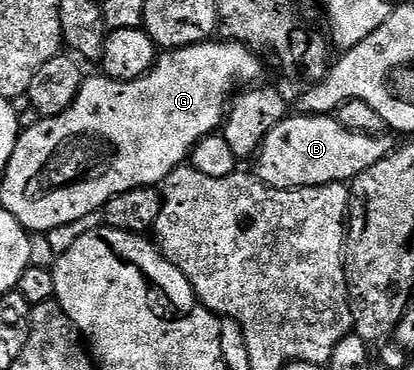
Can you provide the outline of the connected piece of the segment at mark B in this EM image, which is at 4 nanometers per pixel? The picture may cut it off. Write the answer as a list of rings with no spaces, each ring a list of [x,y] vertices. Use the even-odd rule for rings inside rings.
[[[287,115],[286,119],[280,121],[262,140],[262,145],[257,151],[257,179],[270,188],[289,190],[290,188],[324,187],[326,184],[345,185],[347,182],[355,180],[360,174],[364,174],[364,170],[376,166],[376,162],[380,162],[386,156],[389,156],[392,151],[392,144],[385,140],[385,135],[354,132],[338,123],[333,115],[297,115]]]

